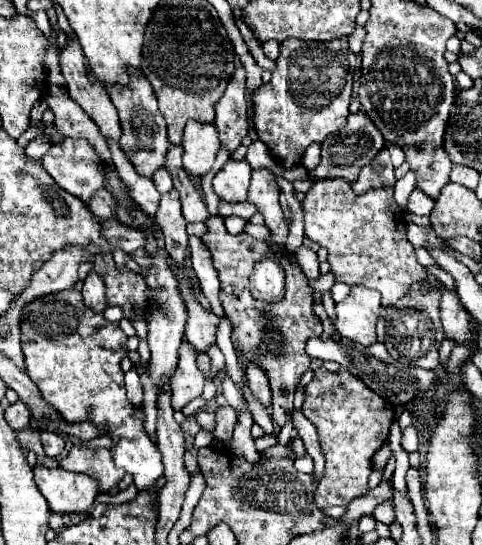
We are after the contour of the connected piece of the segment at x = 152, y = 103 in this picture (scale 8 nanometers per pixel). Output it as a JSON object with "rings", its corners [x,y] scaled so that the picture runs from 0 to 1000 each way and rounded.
{"rings":[[[270,127],[266,156],[216,156],[216,160],[220,160],[220,167],[224,167],[237,196],[245,200],[245,211],[249,211],[249,229],[253,229],[249,270],[257,277],[274,277],[266,292],[274,295],[274,303],[282,306],[282,314],[290,321],[315,325],[315,317],[328,306],[340,306],[340,288],[353,270],[353,259],[344,248],[344,222],[336,215],[336,207],[328,204],[315,156],[299,145],[299,138],[290,130]]]}

